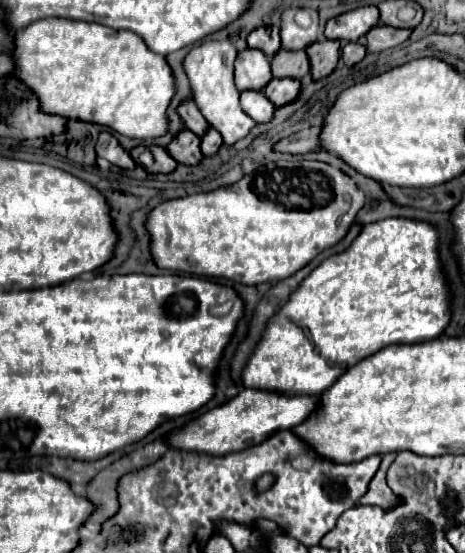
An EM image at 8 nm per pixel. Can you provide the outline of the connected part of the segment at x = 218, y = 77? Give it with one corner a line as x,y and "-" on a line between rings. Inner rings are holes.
205,41
199,47
193,47
185,57
185,71
195,91
195,103
205,115
205,119
223,135
227,145
235,145
257,125
241,109
241,91
233,79
233,63
237,59
237,49
229,41

